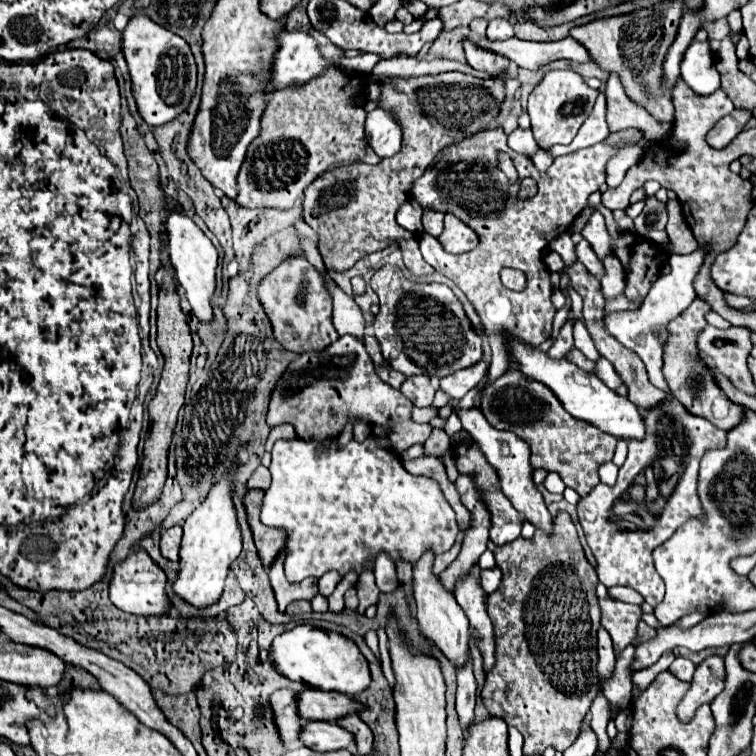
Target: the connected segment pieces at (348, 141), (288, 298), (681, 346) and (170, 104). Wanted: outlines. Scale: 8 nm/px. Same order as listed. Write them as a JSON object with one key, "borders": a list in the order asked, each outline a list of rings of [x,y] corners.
{"borders":[[[[328,66],[322,76],[312,78],[310,82],[298,86],[286,86],[282,90],[272,92],[268,106],[262,116],[262,132],[248,146],[248,154],[244,166],[238,174],[238,198],[240,206],[256,208],[290,208],[298,198],[302,198],[304,190],[326,170],[342,164],[342,162],[358,162],[366,156],[368,136],[366,136],[366,108],[358,106],[356,100],[364,98],[368,86],[368,74],[346,72],[334,66]]],[[[292,256],[274,268],[260,282],[260,302],[264,302],[264,310],[268,310],[276,338],[292,352],[318,352],[340,338],[332,324],[332,298],[322,276],[306,258]]],[[[698,296],[692,302],[692,306],[688,310],[684,310],[684,314],[680,314],[680,318],[670,322],[668,340],[664,344],[664,378],[666,378],[672,394],[676,394],[676,398],[688,410],[692,410],[692,414],[700,414],[700,416],[708,418],[720,430],[730,430],[732,426],[736,426],[736,422],[740,422],[740,408],[736,408],[736,404],[728,400],[724,390],[716,382],[712,368],[700,356],[700,350],[696,346],[698,334],[708,324],[706,322],[708,312],[712,312],[710,304]]],[[[144,14],[130,18],[122,32],[122,52],[132,76],[132,90],[146,124],[162,126],[178,118],[190,104],[196,90],[196,62],[184,38],[168,32]]]]}

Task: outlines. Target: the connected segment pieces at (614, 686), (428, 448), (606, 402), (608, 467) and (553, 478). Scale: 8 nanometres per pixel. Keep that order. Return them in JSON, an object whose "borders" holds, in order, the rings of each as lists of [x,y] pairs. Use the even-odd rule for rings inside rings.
{"borders":[[[[628,646],[624,650],[624,654],[620,654],[616,658],[616,668],[614,674],[608,682],[604,682],[604,696],[610,700],[610,704],[622,712],[630,706],[630,698],[632,698],[632,664],[630,664],[630,654],[632,654],[632,646]]],[[[434,428],[430,438],[424,444],[424,452],[432,454],[432,456],[444,456],[450,448],[450,438],[442,428]]],[[[510,338],[508,344],[510,344],[512,358],[520,364],[520,372],[524,372],[528,378],[534,378],[534,380],[546,384],[552,392],[556,392],[556,396],[560,398],[564,408],[574,418],[588,420],[594,426],[598,426],[600,430],[614,434],[616,438],[636,438],[636,440],[644,438],[644,422],[642,422],[642,414],[638,412],[638,408],[628,398],[610,390],[594,374],[586,374],[584,370],[580,370],[576,364],[572,364],[568,360],[552,360],[538,348],[530,348],[514,338]]],[[[608,462],[604,466],[600,466],[600,480],[604,484],[616,484],[616,478],[618,478],[618,466],[614,462]]],[[[550,472],[543,482],[549,492],[562,494],[566,486],[556,472]]]]}

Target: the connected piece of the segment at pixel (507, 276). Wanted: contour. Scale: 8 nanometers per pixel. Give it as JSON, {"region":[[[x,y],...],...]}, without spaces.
{"region":[[[504,268],[500,272],[500,280],[510,290],[524,290],[524,286],[526,286],[524,274],[520,270],[514,270],[514,268]]]}

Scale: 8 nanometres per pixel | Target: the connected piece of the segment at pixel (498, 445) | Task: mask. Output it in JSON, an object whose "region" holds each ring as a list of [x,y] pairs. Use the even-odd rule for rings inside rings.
{"region":[[[470,408],[470,410],[460,410],[460,420],[462,420],[462,428],[468,430],[472,434],[472,438],[476,440],[476,444],[480,446],[480,450],[484,452],[486,460],[498,470],[500,476],[500,486],[502,492],[506,494],[506,498],[512,502],[512,506],[526,518],[530,520],[536,528],[544,530],[544,532],[552,532],[552,516],[544,504],[544,498],[540,494],[540,490],[536,488],[532,474],[532,462],[530,462],[530,448],[528,442],[524,442],[522,438],[518,438],[514,432],[510,430],[498,430],[494,426],[488,424],[488,420],[484,418],[484,414],[478,408]]]}

